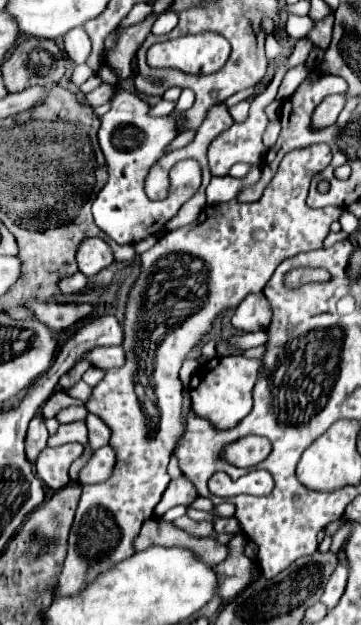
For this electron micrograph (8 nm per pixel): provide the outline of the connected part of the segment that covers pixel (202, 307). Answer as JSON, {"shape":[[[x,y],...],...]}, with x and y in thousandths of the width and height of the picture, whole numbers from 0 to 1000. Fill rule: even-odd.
{"shape":[[[632,322],[609,328],[571,331],[548,347],[543,360],[526,357],[515,363],[465,370],[416,402],[393,405],[393,437],[371,453],[371,462],[355,478],[349,514],[343,514],[343,558],[349,558],[349,581],[332,590],[294,594],[288,606],[255,622],[255,635],[238,645],[238,654],[271,664],[305,686],[305,712],[321,722],[321,747],[299,770],[271,776],[227,776],[227,795],[211,814],[211,830],[194,850],[188,866],[188,888],[177,894],[172,914],[161,920],[155,939],[144,939],[150,958],[161,955],[205,955],[227,949],[283,914],[299,914],[316,901],[360,891],[377,885],[371,862],[388,853],[393,837],[421,827],[432,805],[443,802],[454,782],[471,773],[460,757],[471,728],[510,693],[504,680],[504,610],[493,594],[504,578],[515,574],[521,562],[582,530],[587,514],[604,501],[626,498],[632,491],[654,491],[681,472],[720,469],[737,459],[742,446],[753,443],[759,430],[798,411],[870,402],[870,395],[892,395],[892,386],[914,373],[914,360],[936,354],[947,334],[942,331],[892,331],[859,334],[837,325],[837,334],[809,338],[715,338],[709,325],[659,325]],[[388,590],[427,606],[427,632],[438,648],[438,674],[421,683],[421,674],[399,661],[382,635],[377,635],[377,610]]]}

